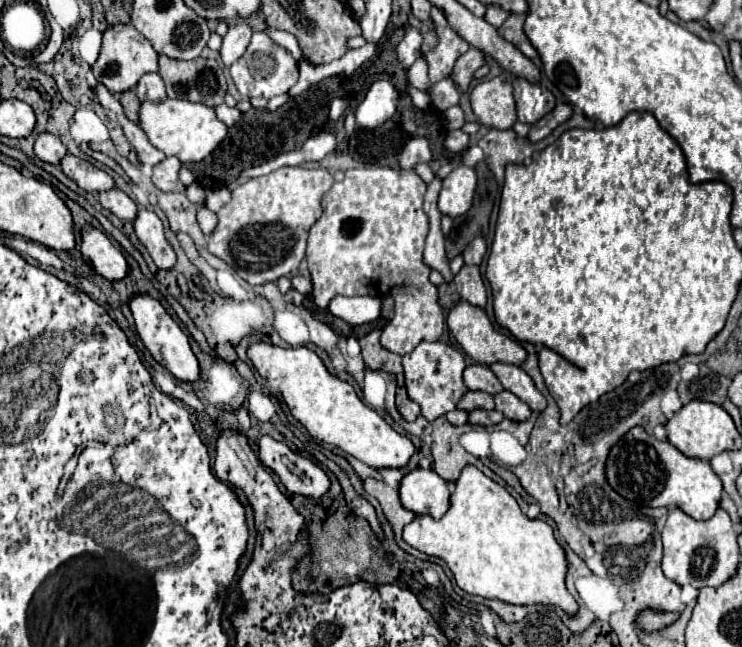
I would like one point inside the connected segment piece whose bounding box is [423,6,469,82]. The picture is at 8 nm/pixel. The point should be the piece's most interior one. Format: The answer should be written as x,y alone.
440,60

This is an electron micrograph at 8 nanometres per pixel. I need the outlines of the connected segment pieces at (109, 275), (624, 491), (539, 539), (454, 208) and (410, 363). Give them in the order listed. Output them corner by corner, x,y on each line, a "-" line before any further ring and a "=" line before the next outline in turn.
97,228
81,230
81,256
107,280
121,280
127,276
129,268
123,254
111,244
107,234
=
641,426
631,428
611,450
605,462
605,478
609,486
627,500
643,506
675,506
695,520
707,520
719,508
723,484
711,470
709,462
689,458
667,440
649,436
=
465,466
455,480
449,510
439,520
431,516
415,516
415,520
403,528
403,540
419,552
445,560
457,586
469,594
497,598
509,604
553,604
561,606
567,614
577,612
577,602
565,588
565,552
557,544
553,528
545,520
527,518
519,510
515,498
475,466
=
459,164
451,170
451,174
443,180
443,188
439,194
439,210
451,218
465,214
471,208
473,194
477,188
477,174
473,168
=
421,342
411,354
403,356
405,388
409,398
421,406
423,418
437,420
457,408
461,396
467,392
467,386
463,384
465,366
467,364
465,364
463,352
443,342

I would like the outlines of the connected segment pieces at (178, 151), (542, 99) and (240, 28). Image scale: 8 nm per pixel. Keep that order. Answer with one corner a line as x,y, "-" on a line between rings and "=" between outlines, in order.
163,100
163,102
143,102
139,114
139,126
147,134
149,142
165,152
167,156
177,156
183,164
201,162
207,158
227,136
227,126
215,116
215,110
205,104
193,104
189,100
=
515,78
513,88
519,122
535,124
539,118
543,118
555,108
555,96
547,88
541,88
539,84
=
239,22
235,26
229,28
227,36
223,38
223,46
221,46
221,58
225,62
225,66
231,66
235,60
239,60
251,40
253,30
249,28
247,22

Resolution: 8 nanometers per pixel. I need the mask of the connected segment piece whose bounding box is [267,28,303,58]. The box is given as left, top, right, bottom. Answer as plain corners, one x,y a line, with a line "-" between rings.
269,28
267,34
269,34
279,46
287,48
287,50
293,54
293,58
303,58
301,48
299,48
299,44
297,44
297,40
295,40
293,34
289,34
289,32
281,32
281,30
273,30
273,28

